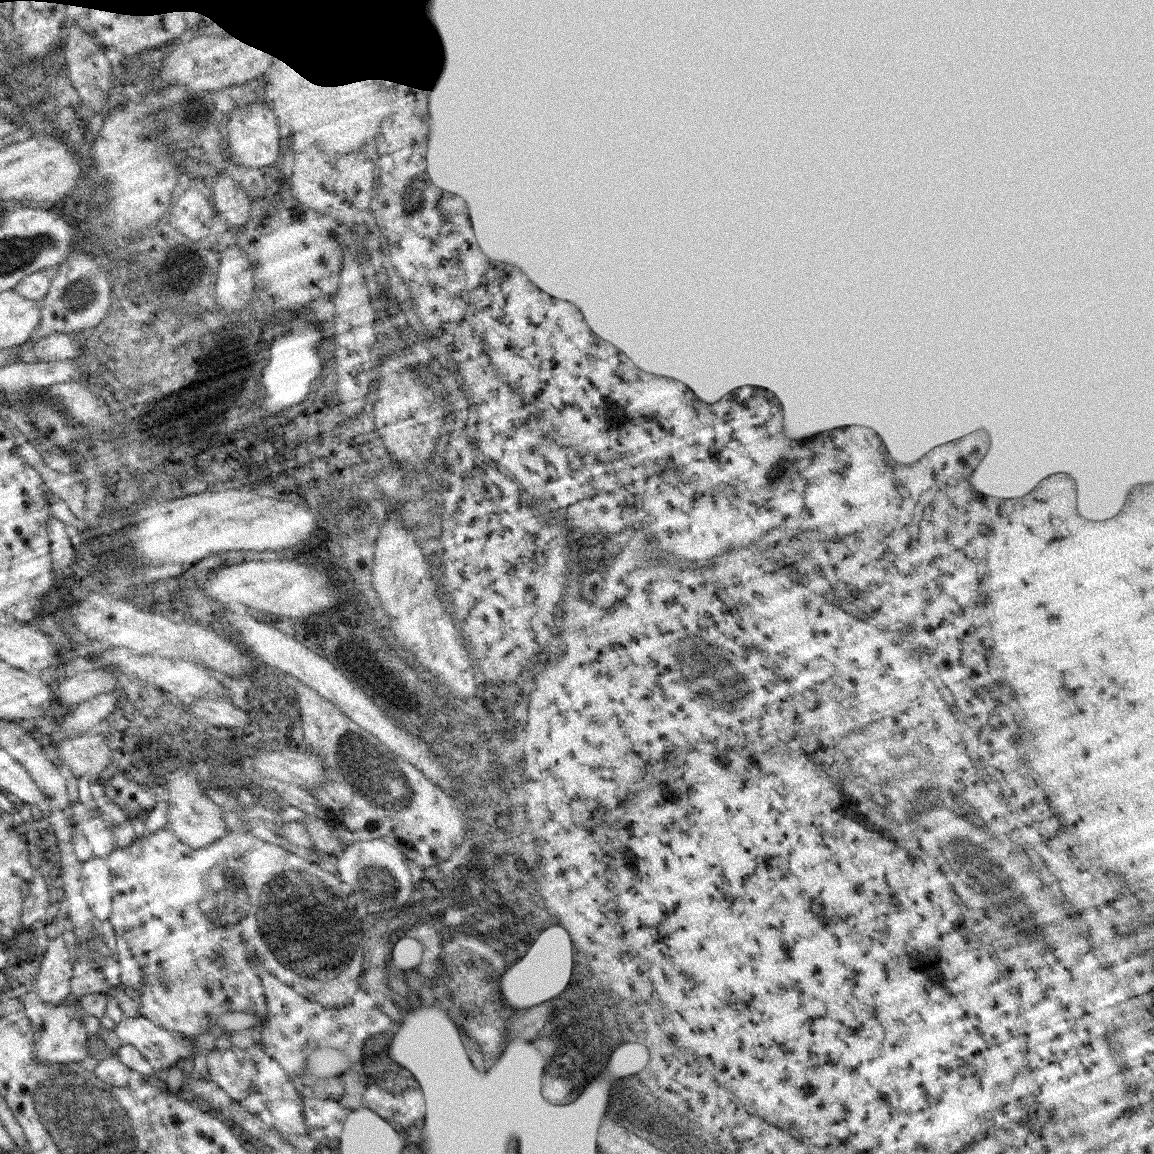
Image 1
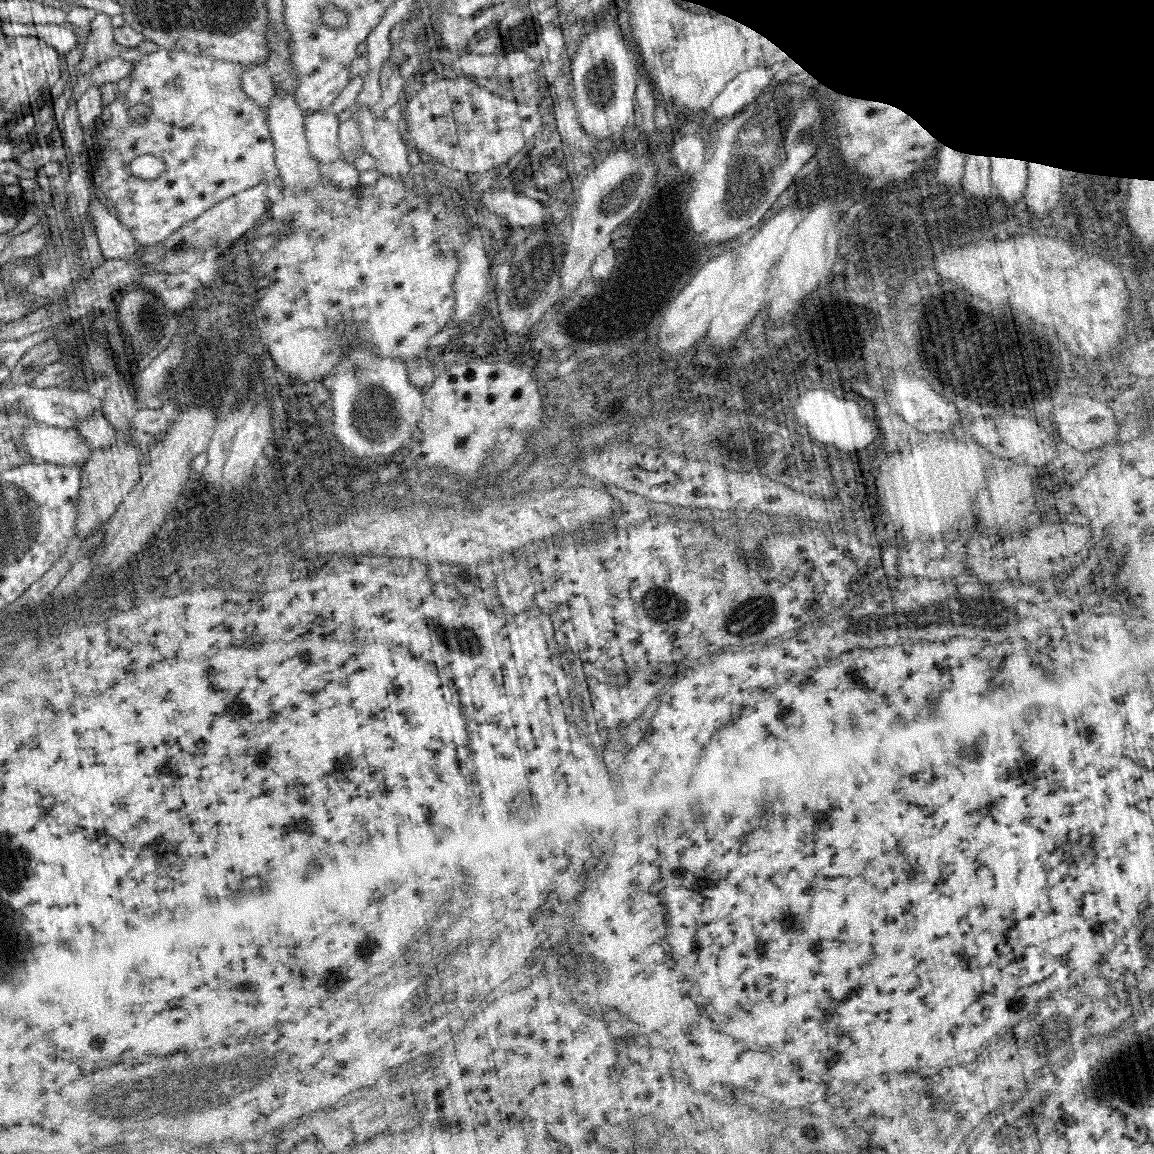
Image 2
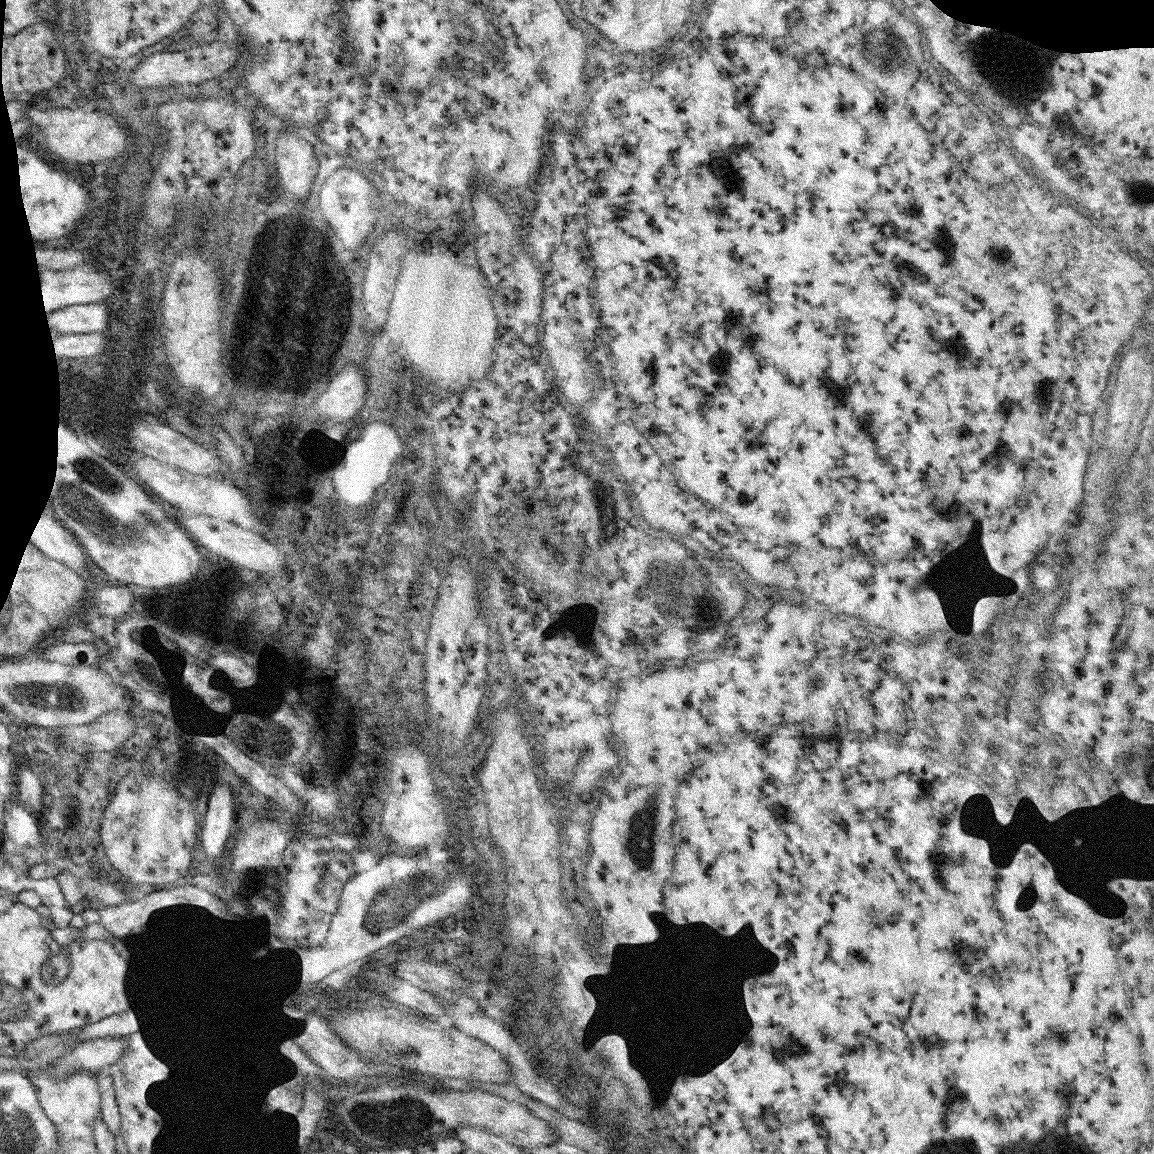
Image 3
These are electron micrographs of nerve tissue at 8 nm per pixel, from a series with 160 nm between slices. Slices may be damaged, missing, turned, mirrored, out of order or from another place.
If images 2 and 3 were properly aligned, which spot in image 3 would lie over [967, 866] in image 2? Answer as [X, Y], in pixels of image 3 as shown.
[829, 248]

